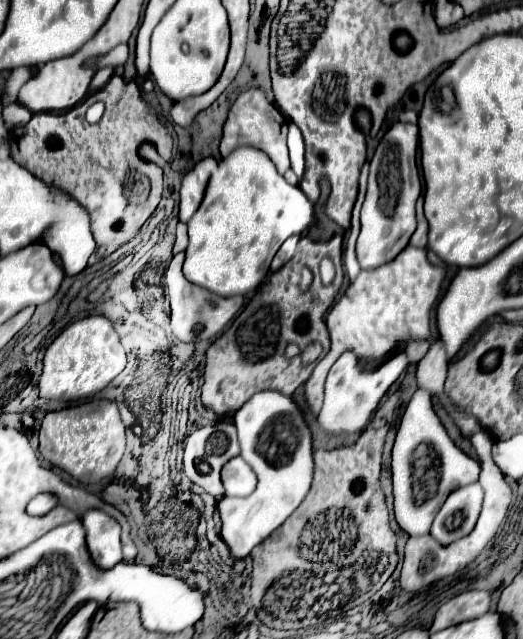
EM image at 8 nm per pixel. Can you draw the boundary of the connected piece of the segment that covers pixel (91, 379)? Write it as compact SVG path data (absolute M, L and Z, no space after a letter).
M93 315L71 323L45 351L39 393L43 399L79 403L103 391L127 365L125 349L113 323L107 317Z

